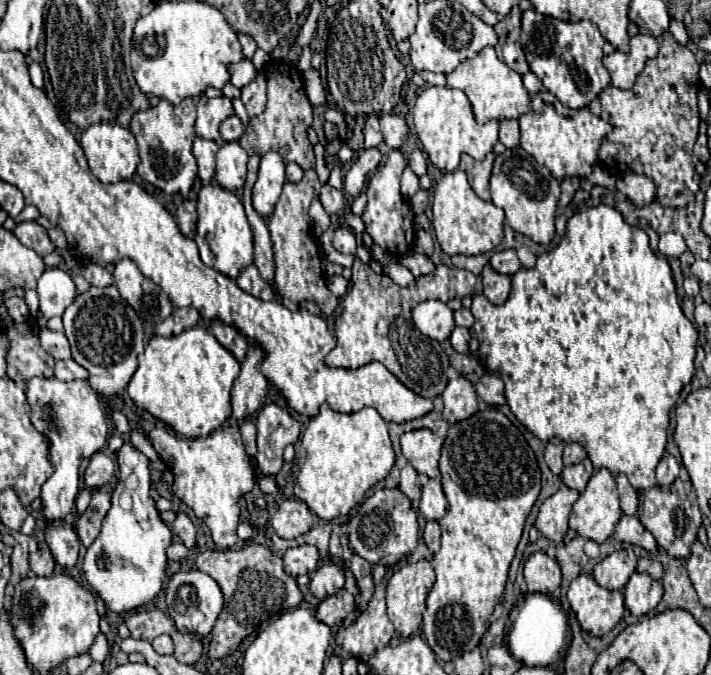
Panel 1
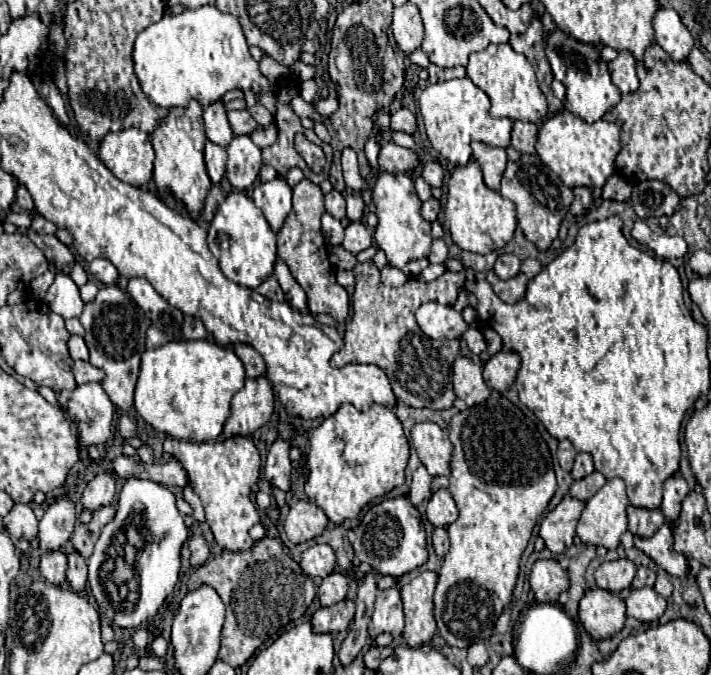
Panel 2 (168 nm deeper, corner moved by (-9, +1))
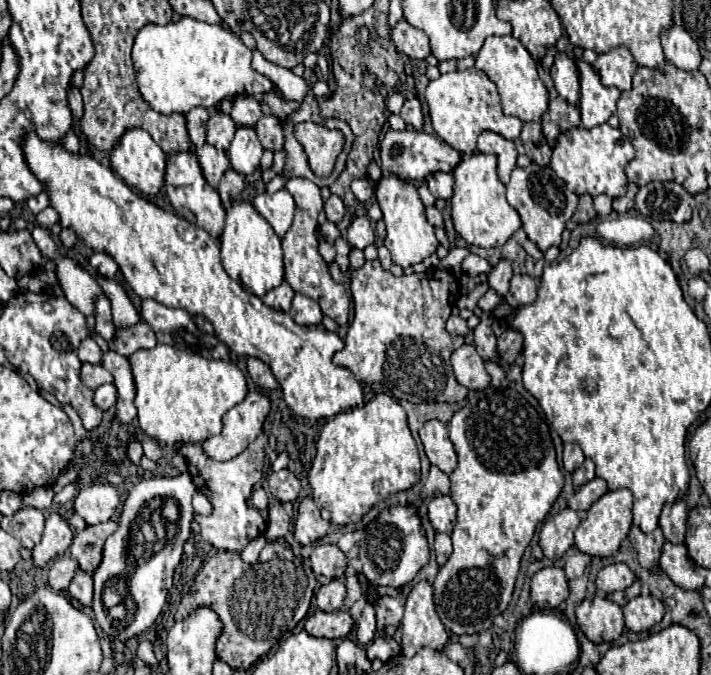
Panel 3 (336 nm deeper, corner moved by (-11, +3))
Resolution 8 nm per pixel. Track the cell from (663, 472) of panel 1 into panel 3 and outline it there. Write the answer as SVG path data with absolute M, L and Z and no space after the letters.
M683 498L675 502L667 502L663 506L663 512L659 516L659 526L663 530L663 536L669 542L683 544L683 534L687 530L687 504Z

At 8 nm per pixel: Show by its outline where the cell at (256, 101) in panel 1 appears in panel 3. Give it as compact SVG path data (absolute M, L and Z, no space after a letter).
M263 116L257 126L255 126L255 132L263 144L263 148L269 148L269 150L279 150L283 146L283 130L281 130L281 124L275 116Z

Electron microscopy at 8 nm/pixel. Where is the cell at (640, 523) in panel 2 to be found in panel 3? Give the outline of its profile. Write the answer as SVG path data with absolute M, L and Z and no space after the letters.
M631 526L631 532L629 532L629 540L633 542L633 548L639 556L639 562L641 566L647 566L647 568L655 568L659 564L659 552L665 544L665 536L661 532L661 528L657 526L653 532L645 534L641 532L639 526Z

